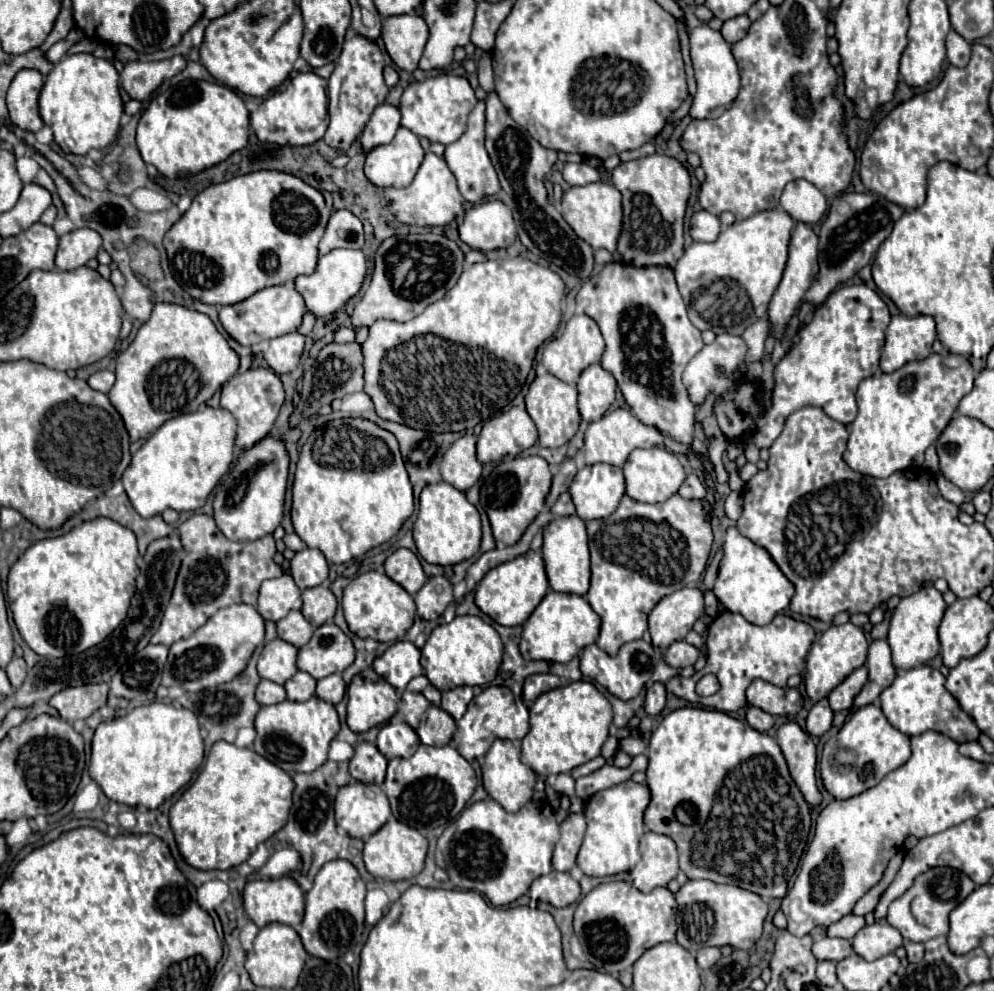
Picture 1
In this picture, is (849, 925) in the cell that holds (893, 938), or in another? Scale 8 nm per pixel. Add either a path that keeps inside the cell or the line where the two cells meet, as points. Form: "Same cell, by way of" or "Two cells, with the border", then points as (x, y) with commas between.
Two cells, with the border (851, 941), (854, 939), (854, 936), (856, 936), (856, 934), (860, 930), (862, 930), (862, 928), (864, 928), (864, 926), (867, 926)

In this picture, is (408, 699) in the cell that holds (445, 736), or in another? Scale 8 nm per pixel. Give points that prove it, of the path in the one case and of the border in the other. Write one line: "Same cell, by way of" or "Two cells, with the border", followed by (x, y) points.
Two cells, with the border (416, 731), (419, 727), (422, 726), (425, 714), (427, 713), (431, 705)

